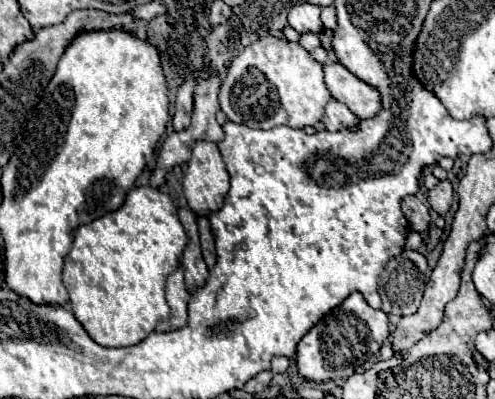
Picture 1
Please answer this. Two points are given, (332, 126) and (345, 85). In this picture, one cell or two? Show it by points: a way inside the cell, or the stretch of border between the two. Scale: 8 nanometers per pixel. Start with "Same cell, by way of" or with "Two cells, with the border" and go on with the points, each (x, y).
Two cells, with the border (333, 98), (346, 104), (351, 109), (351, 112), (356, 114), (360, 120)

